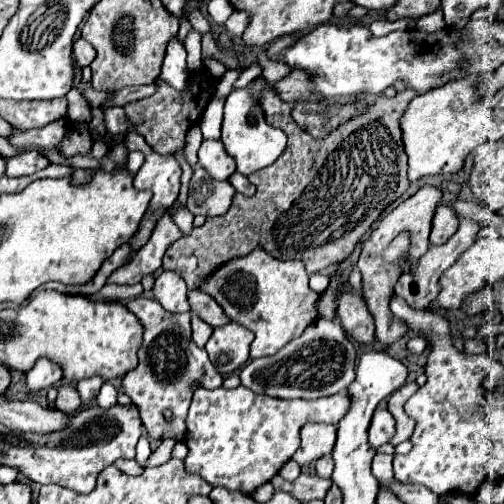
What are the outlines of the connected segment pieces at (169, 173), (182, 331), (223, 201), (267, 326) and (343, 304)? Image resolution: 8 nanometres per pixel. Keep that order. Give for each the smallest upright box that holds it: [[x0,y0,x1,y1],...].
[[124,133,182,213],[122,297,224,441],[188,165,234,217],[202,249,320,357],[336,291,374,345]]

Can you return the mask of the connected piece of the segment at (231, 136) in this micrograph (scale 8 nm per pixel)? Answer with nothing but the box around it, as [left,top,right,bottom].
[222,77,286,175]

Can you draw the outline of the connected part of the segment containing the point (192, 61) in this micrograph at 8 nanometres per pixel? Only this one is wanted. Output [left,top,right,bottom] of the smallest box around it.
[184,29,202,73]

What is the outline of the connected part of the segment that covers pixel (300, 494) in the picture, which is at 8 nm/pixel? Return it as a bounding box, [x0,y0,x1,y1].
[270,473,332,503]

